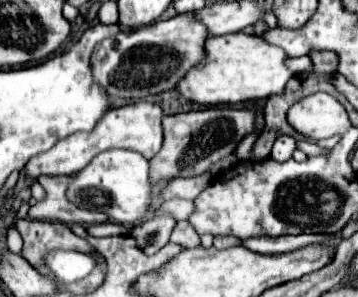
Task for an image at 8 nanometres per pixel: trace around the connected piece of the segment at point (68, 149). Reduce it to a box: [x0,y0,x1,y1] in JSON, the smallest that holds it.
[24,101,162,181]

